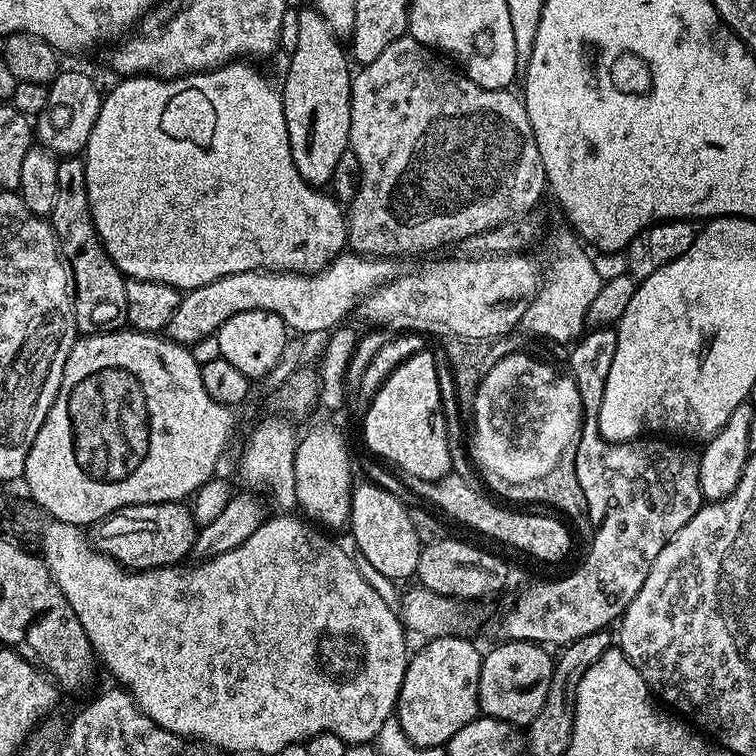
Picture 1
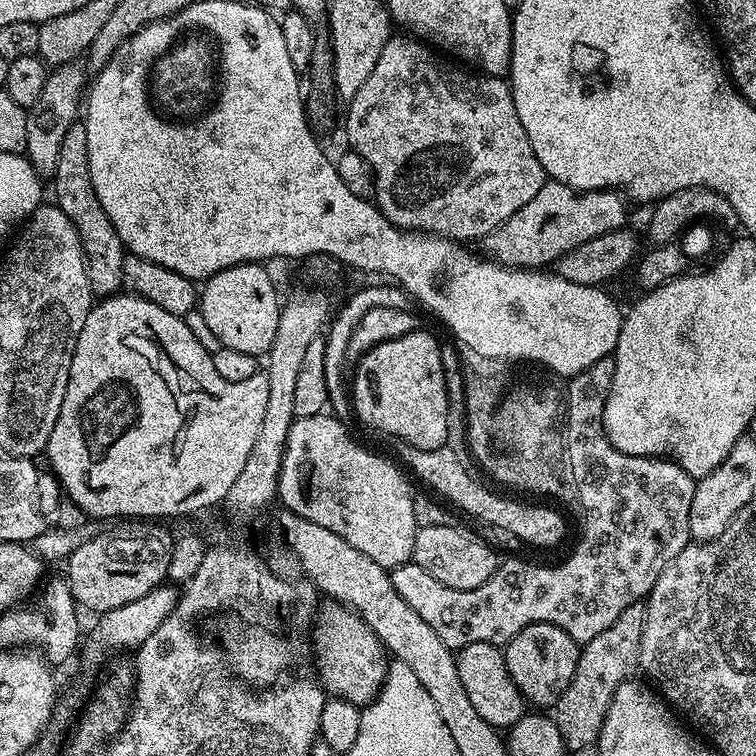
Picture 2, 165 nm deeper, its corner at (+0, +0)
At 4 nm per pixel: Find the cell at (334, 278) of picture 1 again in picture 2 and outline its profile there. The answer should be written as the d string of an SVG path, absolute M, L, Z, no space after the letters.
M545 179L542 190L538 190L522 210L510 214L502 226L483 236L483 255L508 268L540 270L555 265L556 260L574 250L574 246L582 246L582 242L590 242L590 238L598 238L598 234L625 227L629 223L627 206L625 197L616 190L579 192L557 180Z

